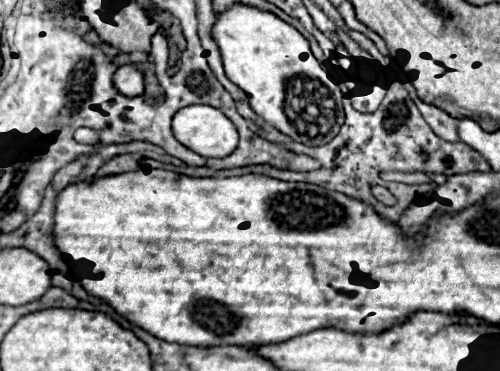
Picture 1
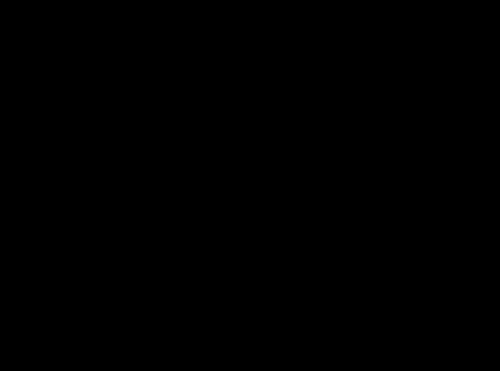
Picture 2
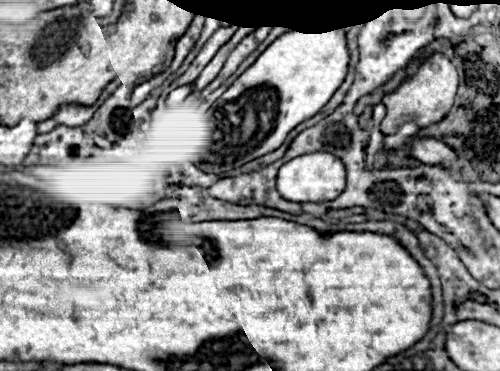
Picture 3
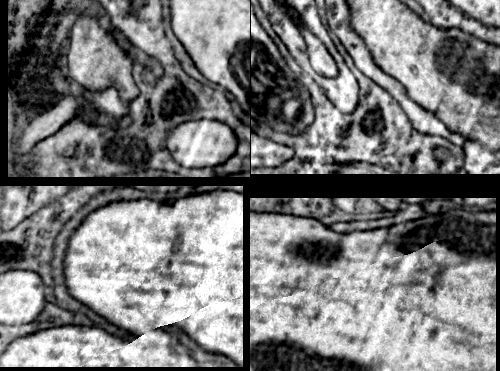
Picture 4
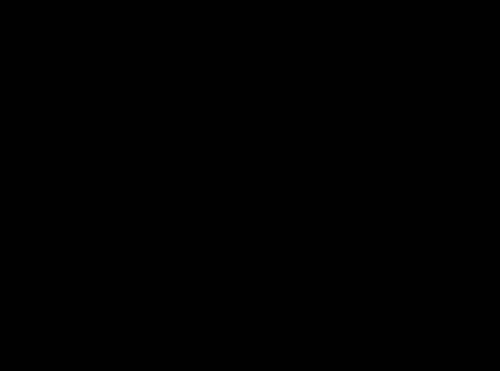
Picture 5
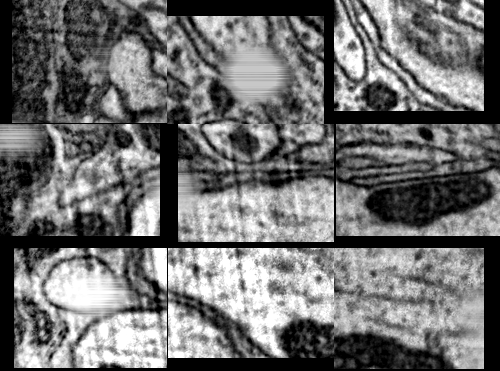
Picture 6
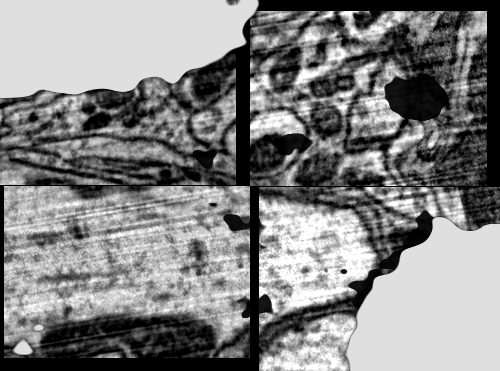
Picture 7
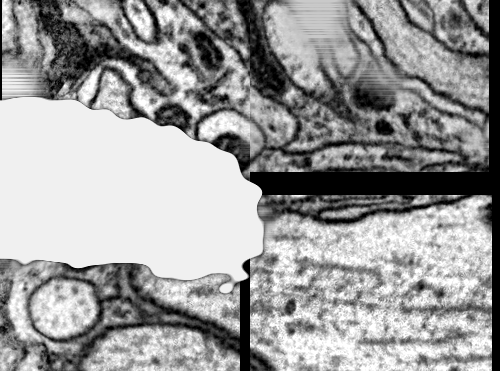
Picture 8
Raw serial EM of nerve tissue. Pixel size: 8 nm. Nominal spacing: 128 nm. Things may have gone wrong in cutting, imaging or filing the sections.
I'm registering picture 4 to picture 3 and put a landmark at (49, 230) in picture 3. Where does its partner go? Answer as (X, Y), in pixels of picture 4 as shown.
(464, 256)

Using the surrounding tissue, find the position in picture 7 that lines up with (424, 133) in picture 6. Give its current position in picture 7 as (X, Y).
(81, 128)

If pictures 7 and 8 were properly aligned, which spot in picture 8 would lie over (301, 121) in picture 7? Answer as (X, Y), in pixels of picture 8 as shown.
(197, 121)

